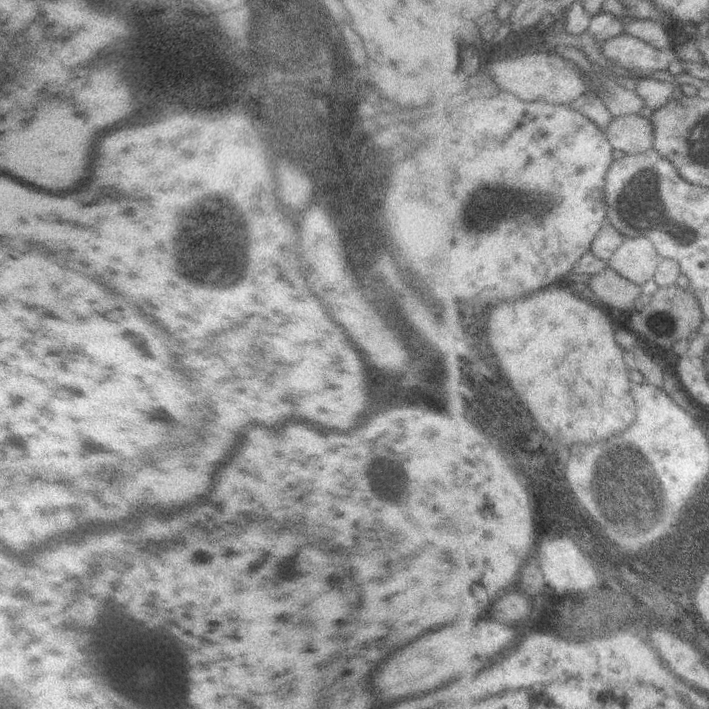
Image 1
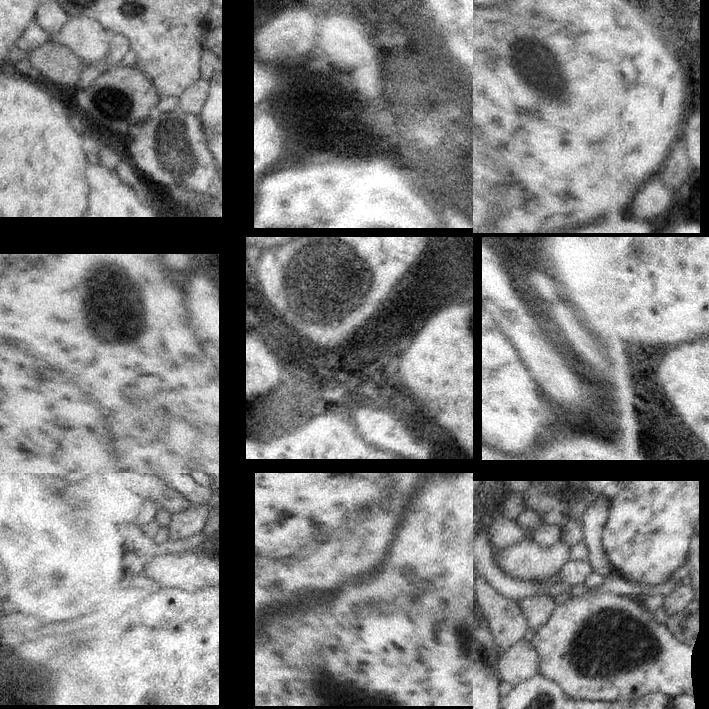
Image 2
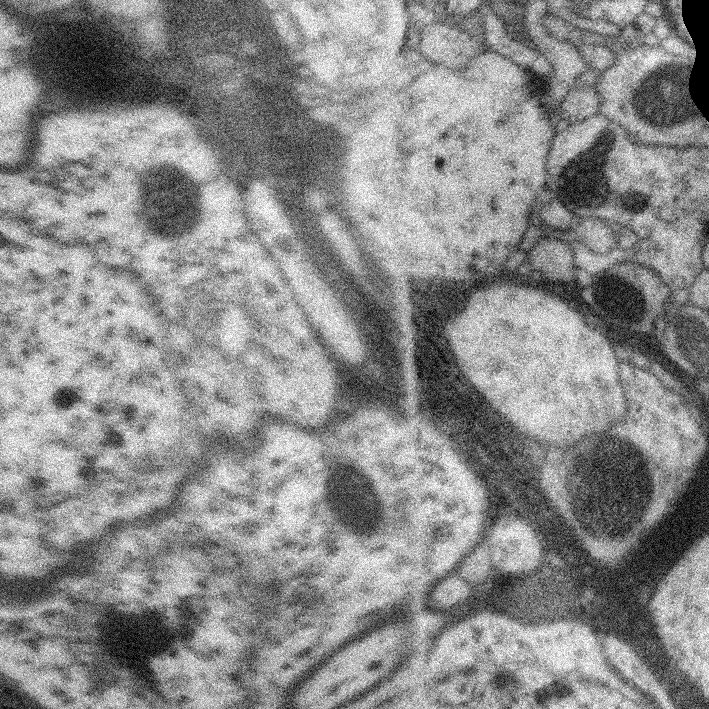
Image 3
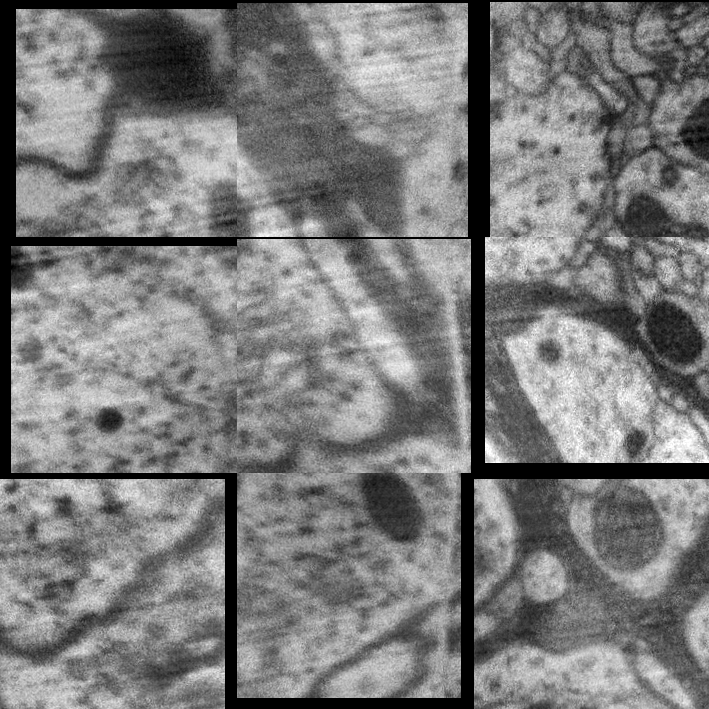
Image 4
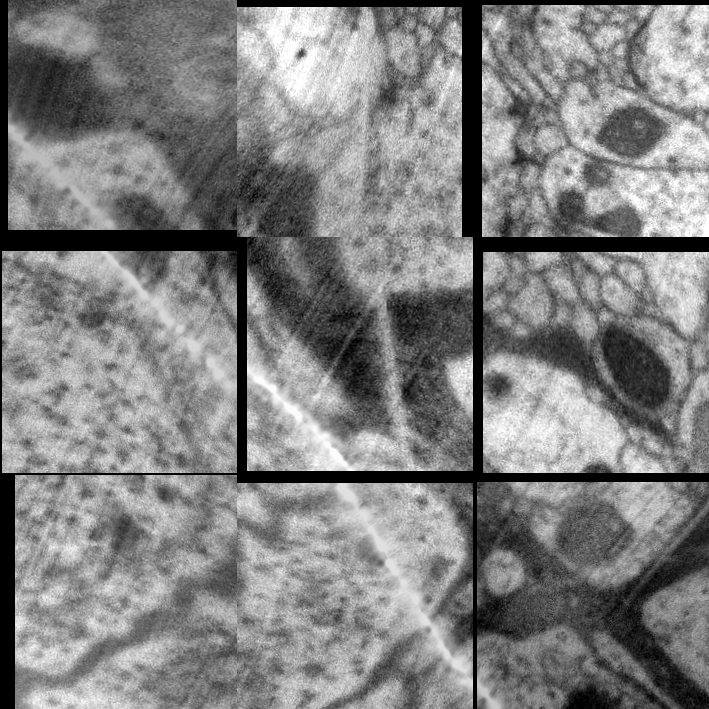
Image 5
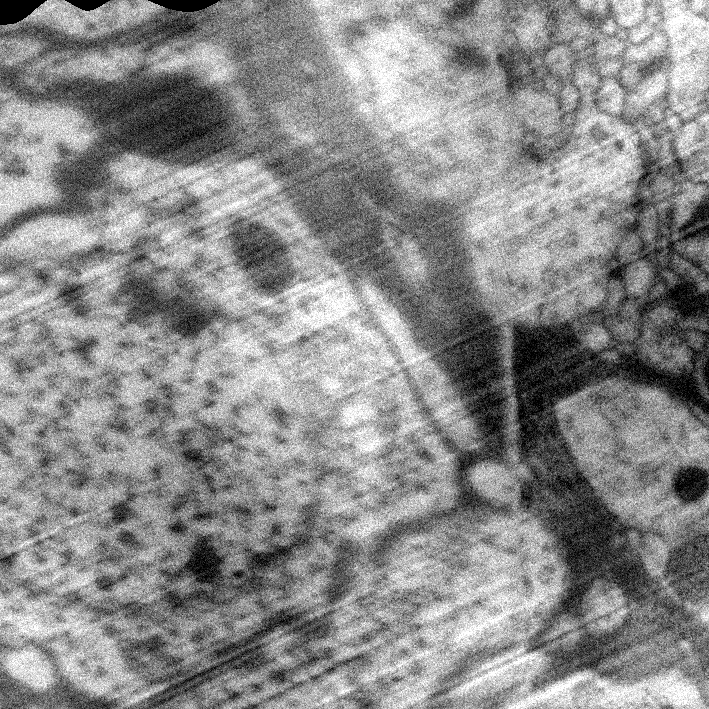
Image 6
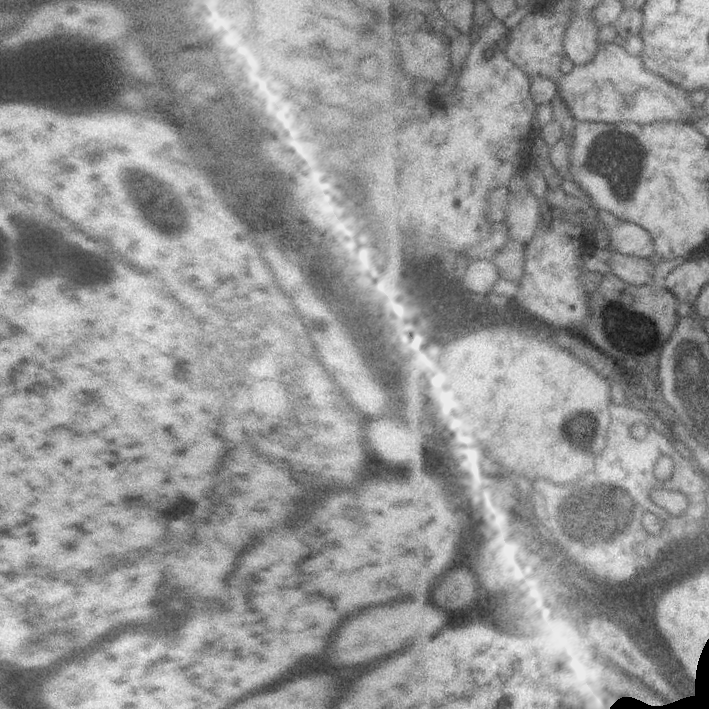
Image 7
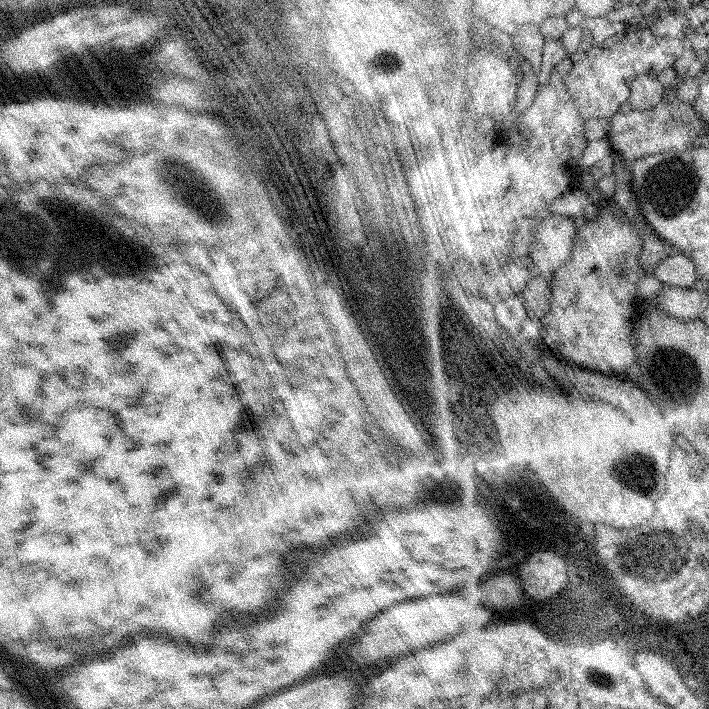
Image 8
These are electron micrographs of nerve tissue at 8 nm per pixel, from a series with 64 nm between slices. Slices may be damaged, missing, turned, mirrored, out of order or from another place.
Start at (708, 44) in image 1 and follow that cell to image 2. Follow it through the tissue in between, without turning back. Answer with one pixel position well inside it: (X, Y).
(595, 517)

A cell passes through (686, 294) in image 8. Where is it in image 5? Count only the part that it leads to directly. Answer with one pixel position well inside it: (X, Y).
(616, 294)

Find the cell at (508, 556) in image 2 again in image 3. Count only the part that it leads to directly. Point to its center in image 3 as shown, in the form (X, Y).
(621, 12)

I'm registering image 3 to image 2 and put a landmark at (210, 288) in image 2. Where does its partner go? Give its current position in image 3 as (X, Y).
(272, 186)

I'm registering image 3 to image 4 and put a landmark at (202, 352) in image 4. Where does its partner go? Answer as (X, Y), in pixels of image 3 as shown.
(153, 323)

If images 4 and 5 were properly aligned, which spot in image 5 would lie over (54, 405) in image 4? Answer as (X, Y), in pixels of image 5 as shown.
(14, 429)

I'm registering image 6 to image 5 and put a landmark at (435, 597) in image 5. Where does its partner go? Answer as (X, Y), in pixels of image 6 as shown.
(538, 627)

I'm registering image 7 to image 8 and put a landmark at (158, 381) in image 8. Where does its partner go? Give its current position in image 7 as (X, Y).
(114, 386)

